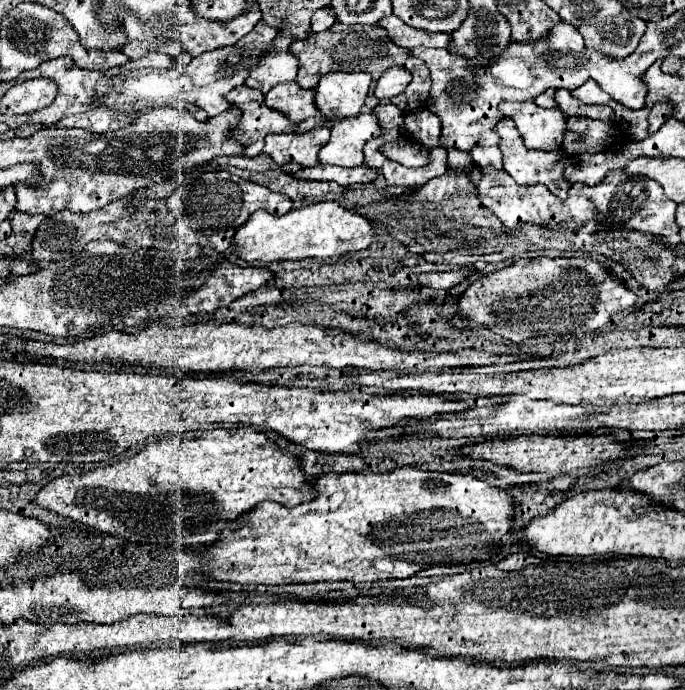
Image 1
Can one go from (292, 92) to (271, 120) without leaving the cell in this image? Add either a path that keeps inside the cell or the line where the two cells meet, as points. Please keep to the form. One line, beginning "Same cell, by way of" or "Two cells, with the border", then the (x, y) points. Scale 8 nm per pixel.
Two cells, with the border (265, 95), (266, 106), (281, 112), (281, 115), (286, 115), (288, 120), (294, 124), (302, 123), (304, 120), (312, 119), (320, 114)

